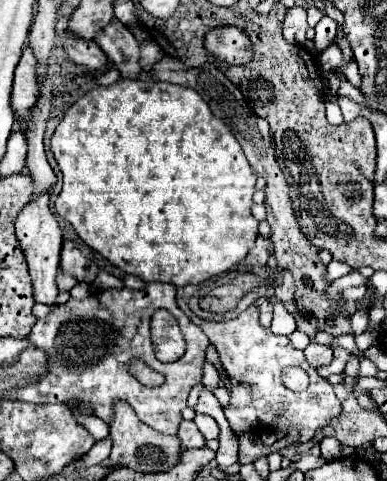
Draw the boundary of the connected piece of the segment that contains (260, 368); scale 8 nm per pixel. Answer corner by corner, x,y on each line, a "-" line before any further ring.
255,304
233,320
213,322
195,314
191,314
191,320
203,328
209,342
221,356
221,364
231,384
231,404
225,406
223,412
237,436
245,432
259,434
263,430
273,430
287,438
291,432
297,432
299,436
295,444
301,444
313,440
317,430
323,430
327,424
331,424
331,420
339,418
341,404
333,392
333,386
321,378
315,368
307,368
311,382
303,392
293,392
283,386
281,374
287,366
307,366
303,350
293,348
289,336
277,336
271,332
271,328
263,328
259,324
259,310

